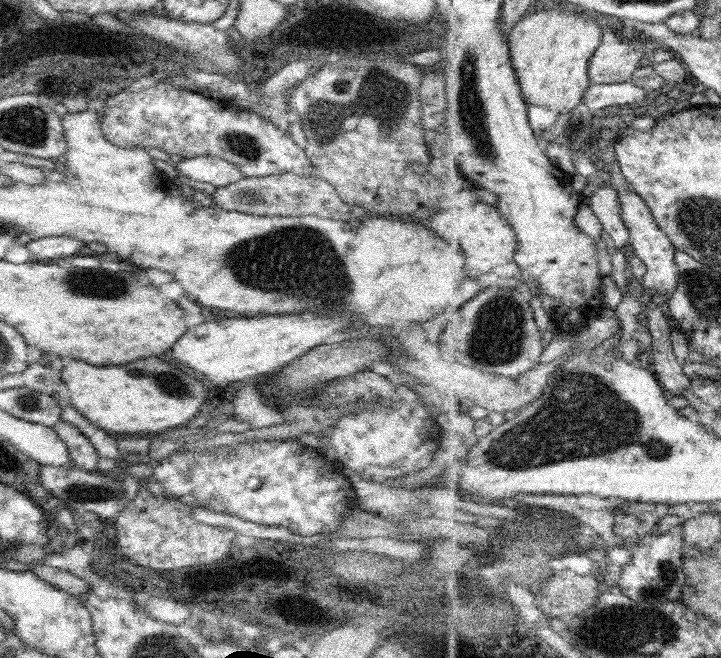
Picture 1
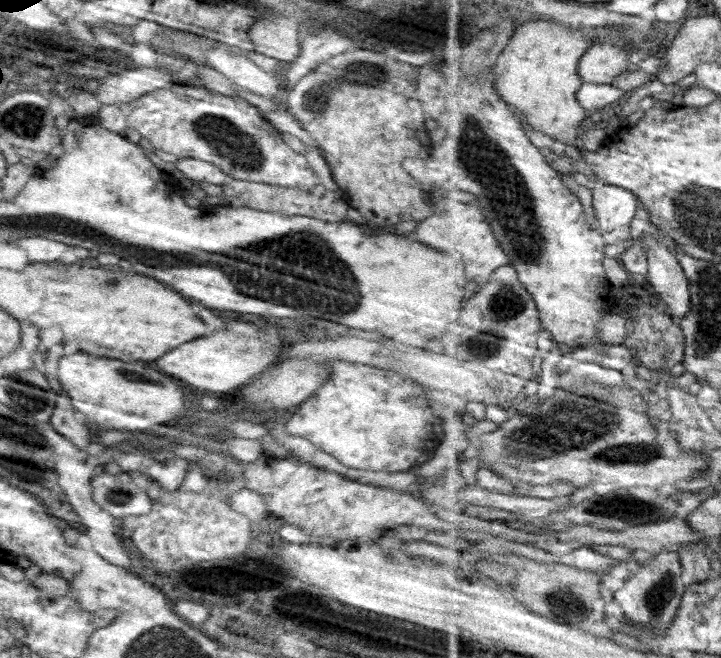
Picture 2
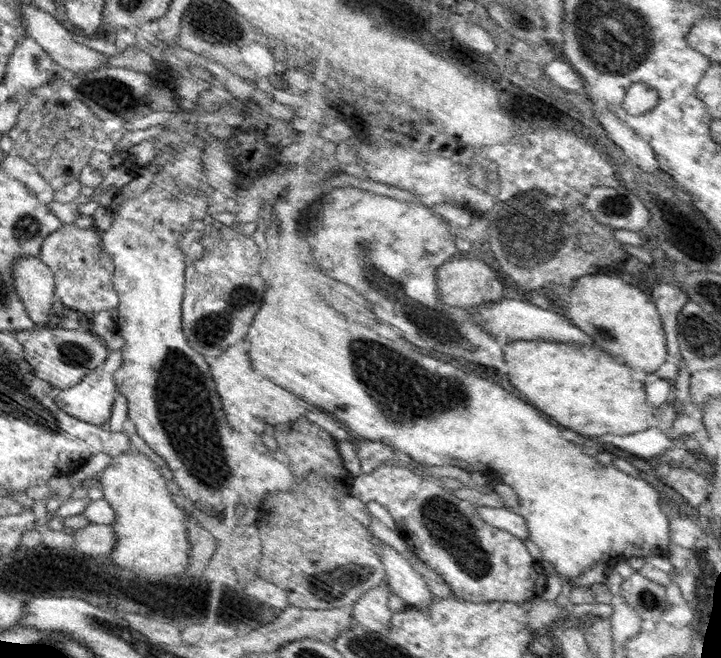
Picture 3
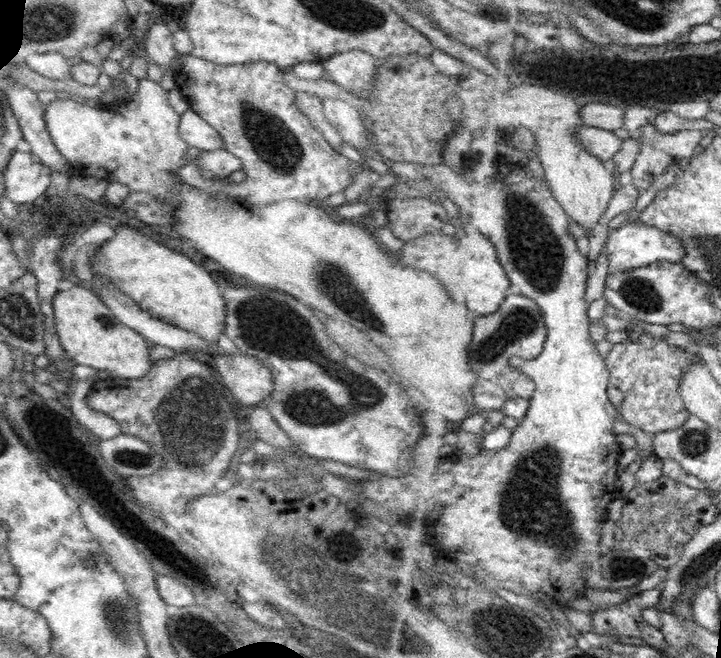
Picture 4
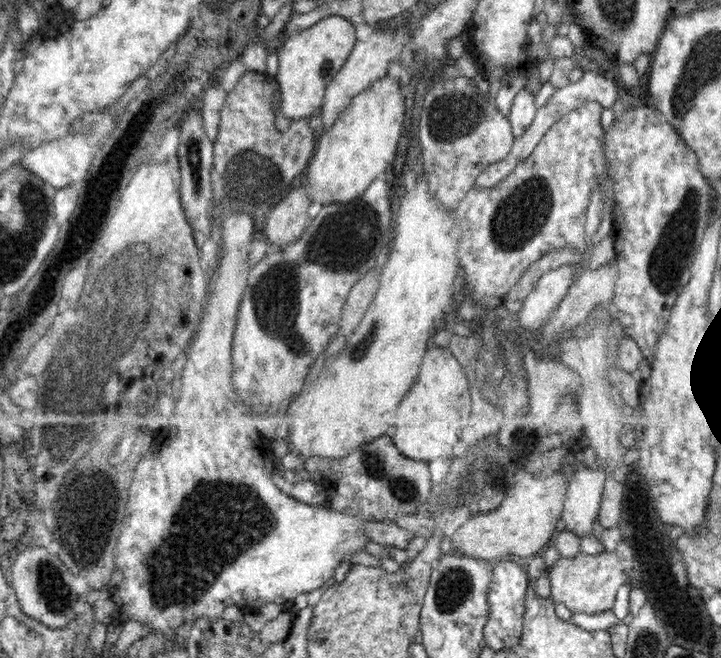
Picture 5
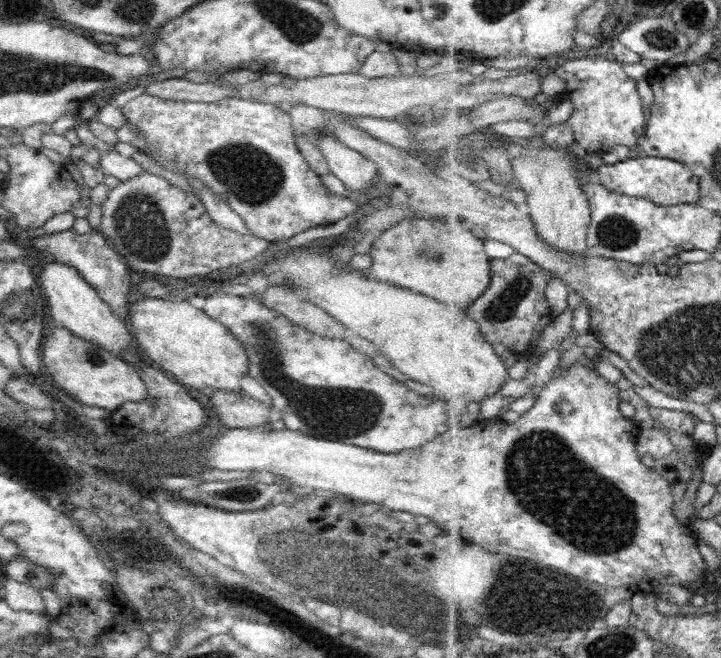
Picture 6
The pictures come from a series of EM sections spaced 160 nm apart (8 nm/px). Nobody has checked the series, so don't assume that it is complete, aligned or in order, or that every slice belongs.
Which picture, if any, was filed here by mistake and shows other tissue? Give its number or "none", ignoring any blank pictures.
none

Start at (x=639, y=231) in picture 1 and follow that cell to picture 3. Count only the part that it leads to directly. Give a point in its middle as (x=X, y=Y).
(x=32, y=282)

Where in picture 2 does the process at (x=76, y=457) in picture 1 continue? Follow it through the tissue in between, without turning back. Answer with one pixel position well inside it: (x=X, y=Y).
(x=62, y=420)

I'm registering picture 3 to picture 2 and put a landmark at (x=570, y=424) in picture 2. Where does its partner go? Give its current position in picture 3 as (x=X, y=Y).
(x=174, y=195)

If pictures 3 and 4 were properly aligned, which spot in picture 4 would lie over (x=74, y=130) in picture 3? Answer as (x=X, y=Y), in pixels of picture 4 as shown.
(x=649, y=524)

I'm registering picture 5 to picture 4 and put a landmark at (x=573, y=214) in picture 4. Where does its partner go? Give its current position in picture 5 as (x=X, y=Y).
(x=512, y=517)

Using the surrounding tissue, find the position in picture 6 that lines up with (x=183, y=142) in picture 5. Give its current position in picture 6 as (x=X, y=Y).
(x=174, y=507)

